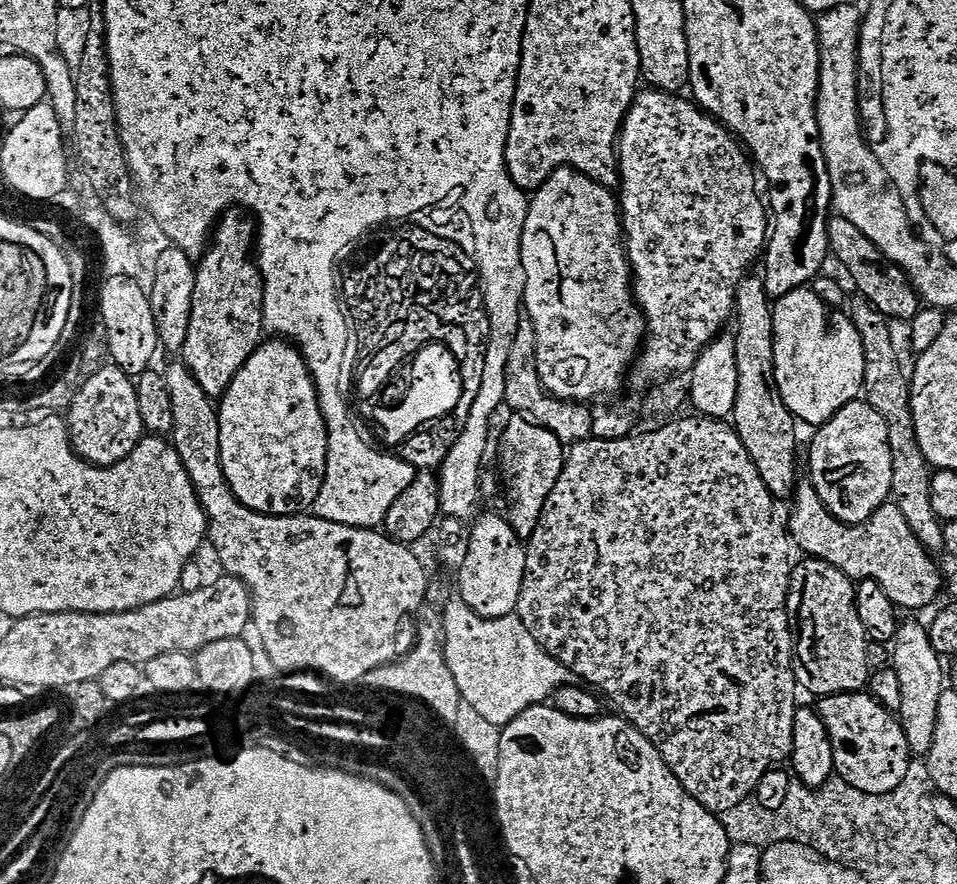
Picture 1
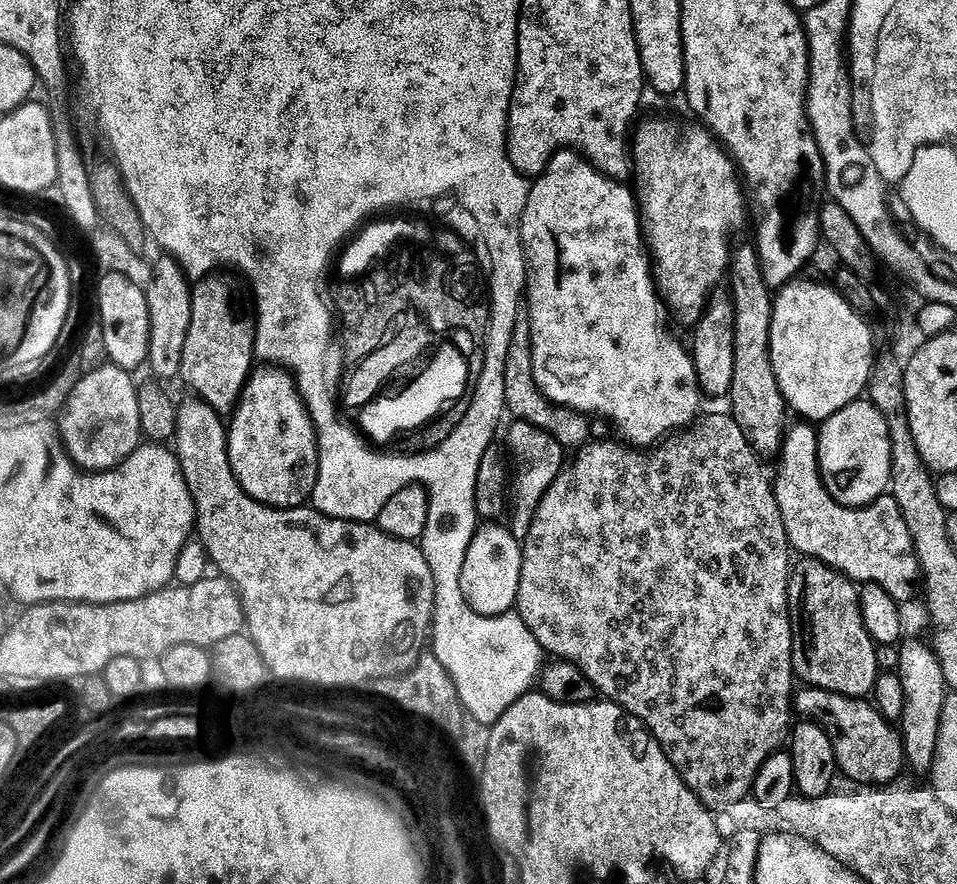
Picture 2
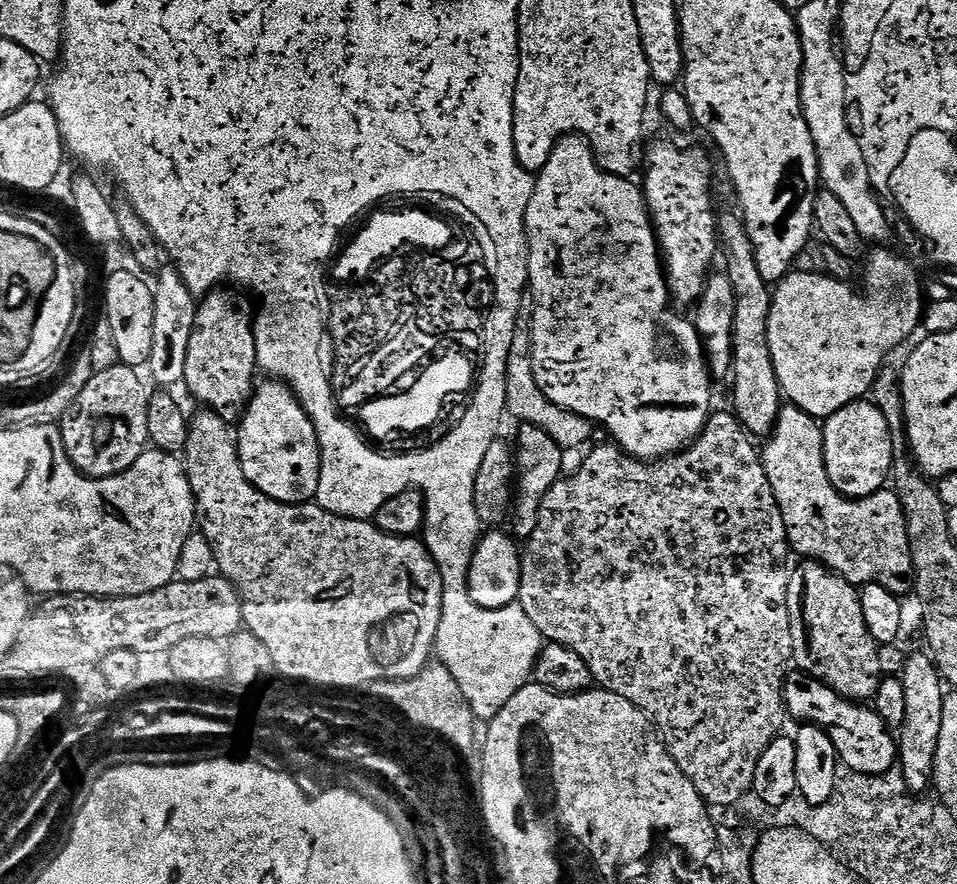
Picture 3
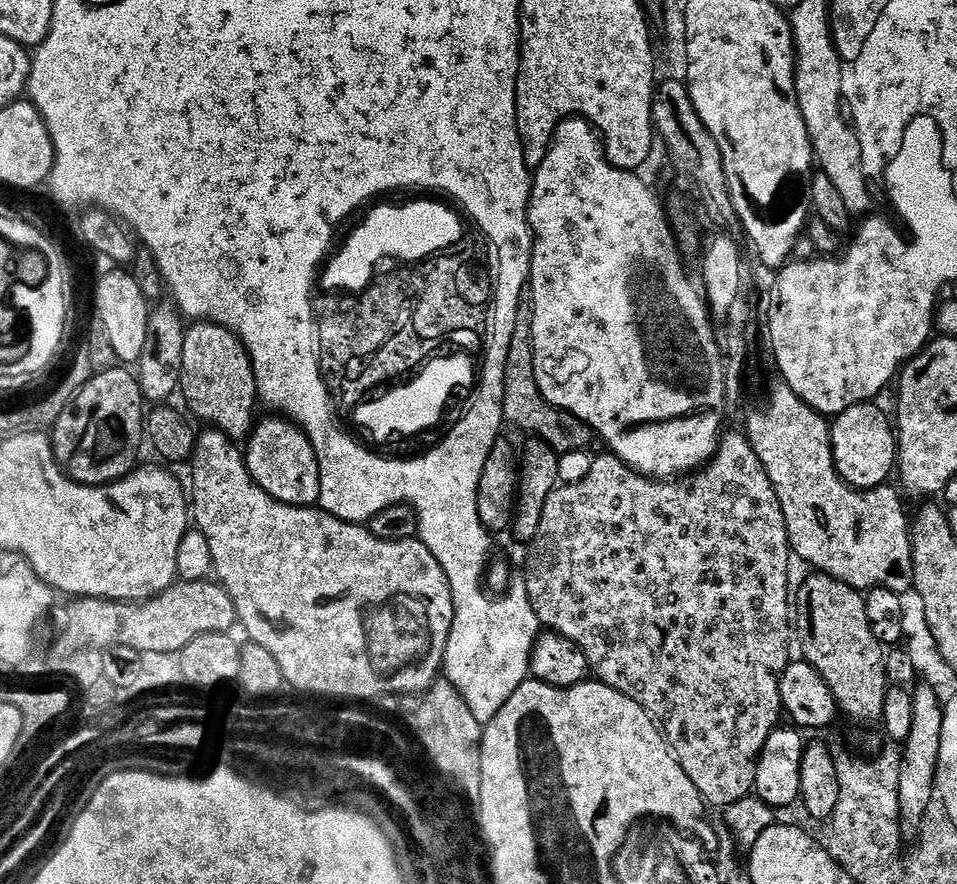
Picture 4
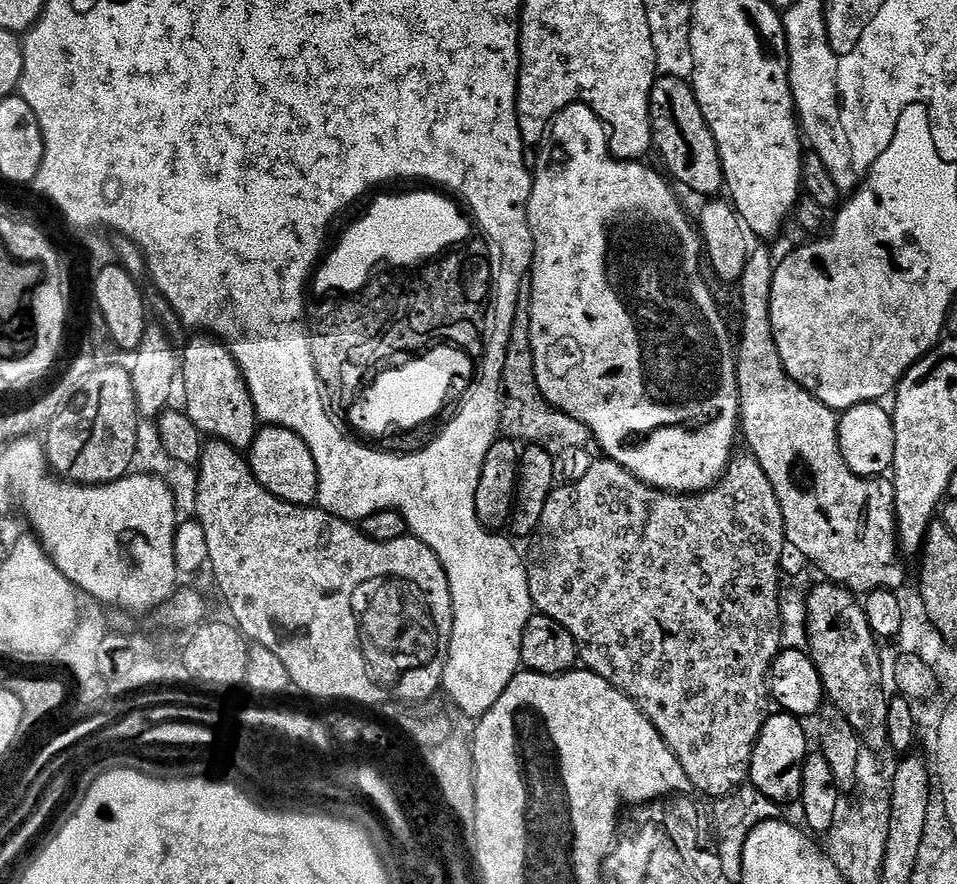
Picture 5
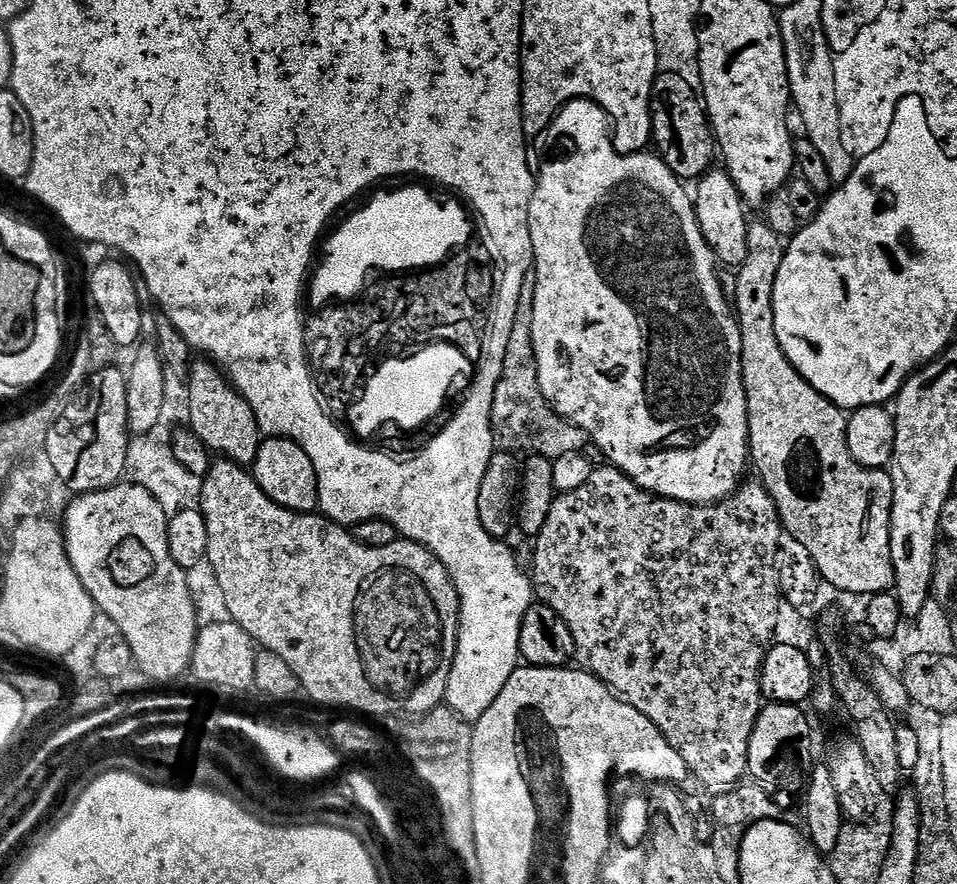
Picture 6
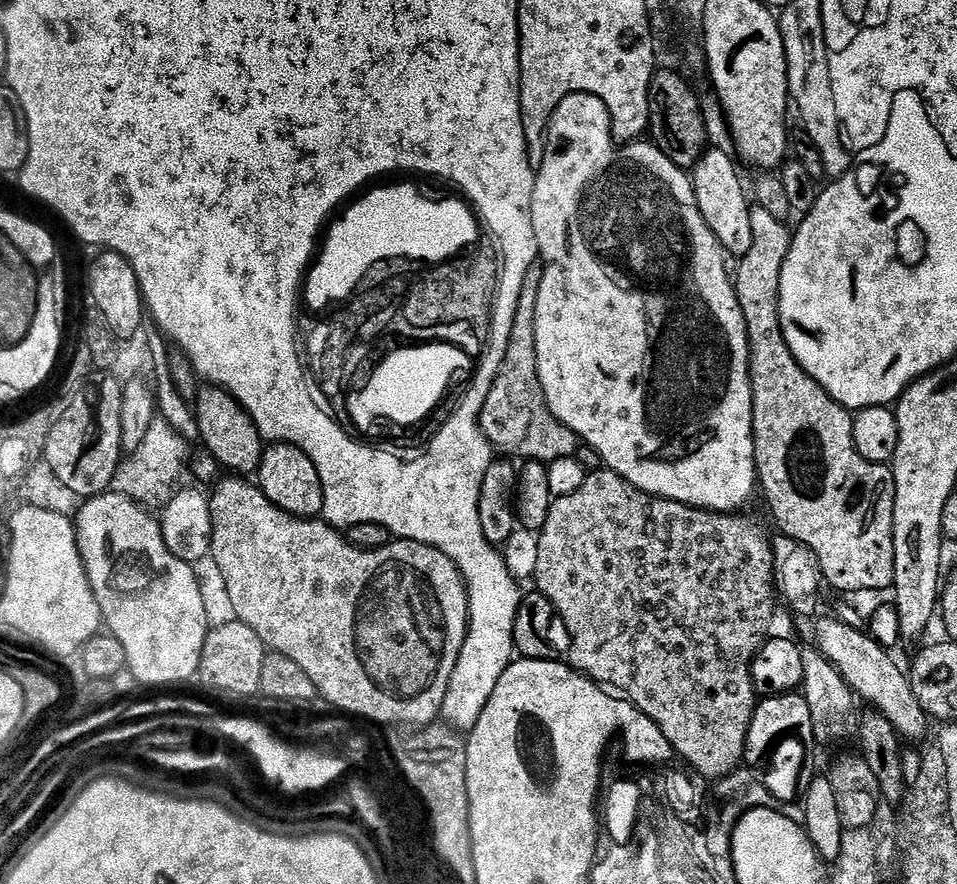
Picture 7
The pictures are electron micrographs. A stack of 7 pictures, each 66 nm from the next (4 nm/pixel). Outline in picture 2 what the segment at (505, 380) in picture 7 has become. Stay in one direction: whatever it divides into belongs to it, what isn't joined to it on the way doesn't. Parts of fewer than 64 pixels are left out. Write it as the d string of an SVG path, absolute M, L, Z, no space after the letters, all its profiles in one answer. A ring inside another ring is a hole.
M524 330L517 331L516 337L512 340L512 349L506 366L506 390L508 391L507 411L511 415L513 412L512 416L517 421L532 423L534 426L550 432L565 450L579 450L593 439L593 421L585 413L577 412L574 408L553 404L536 385L532 369L532 337Z

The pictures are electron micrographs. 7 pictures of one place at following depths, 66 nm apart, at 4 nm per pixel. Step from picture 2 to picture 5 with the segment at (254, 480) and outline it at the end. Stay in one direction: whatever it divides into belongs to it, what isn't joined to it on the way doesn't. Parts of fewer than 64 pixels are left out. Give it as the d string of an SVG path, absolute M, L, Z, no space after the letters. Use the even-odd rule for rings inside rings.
M264 426L259 429L250 449L250 463L252 473L258 478L258 482L270 494L274 494L280 500L288 504L298 504L301 506L312 506L318 500L318 466L314 466L314 454L310 454L310 446L285 428L274 428Z

